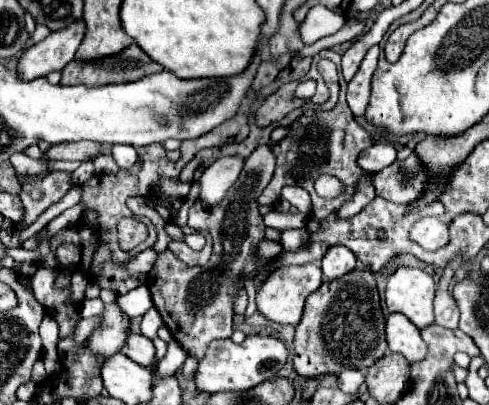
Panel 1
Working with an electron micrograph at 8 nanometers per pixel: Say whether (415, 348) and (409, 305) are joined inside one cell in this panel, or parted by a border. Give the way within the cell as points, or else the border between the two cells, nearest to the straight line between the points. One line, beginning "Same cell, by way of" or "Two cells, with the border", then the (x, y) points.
Two cells, with the border (391, 313), (404, 314), (407, 318), (409, 318), (411, 322), (413, 322), (415, 326), (418, 326), (421, 329)

